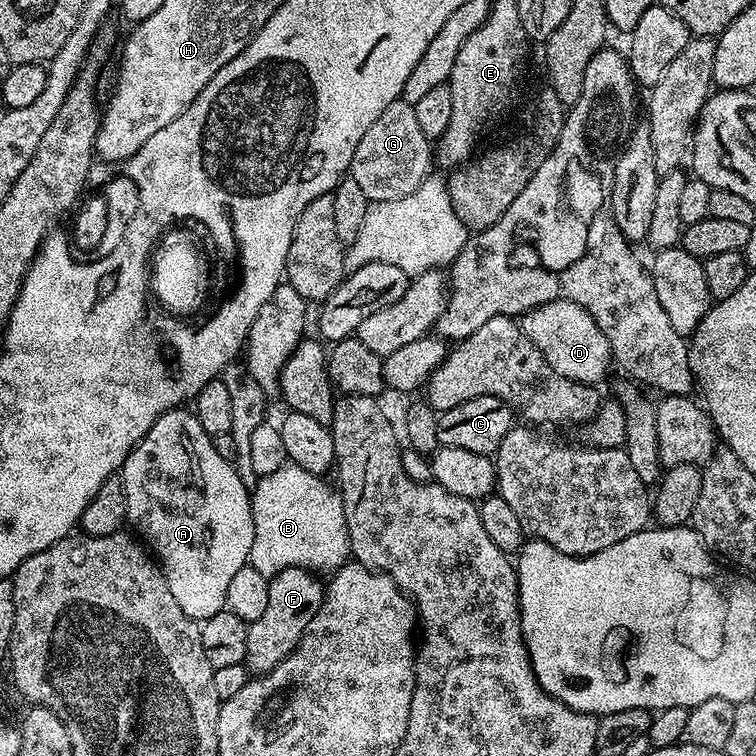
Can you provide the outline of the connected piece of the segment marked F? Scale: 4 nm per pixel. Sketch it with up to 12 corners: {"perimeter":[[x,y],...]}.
{"perimeter":[[307,568],[269,579],[249,623],[244,664],[273,672],[299,646],[324,601]]}

